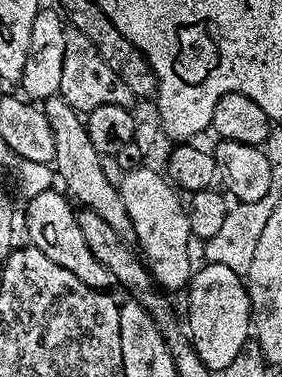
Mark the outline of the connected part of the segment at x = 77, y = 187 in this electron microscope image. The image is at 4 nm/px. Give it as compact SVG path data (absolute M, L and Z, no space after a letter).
M64 98L44 101L43 107L47 122L51 122L51 130L55 130L55 171L60 183L65 183L68 195L84 209L99 214L115 234L126 242L136 241L135 226L127 214L127 206L121 197L120 187L107 182L103 174L99 150L95 150L95 142L91 142L89 130L82 113L76 112Z

